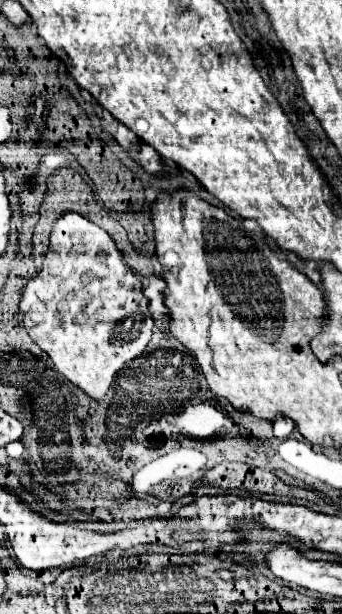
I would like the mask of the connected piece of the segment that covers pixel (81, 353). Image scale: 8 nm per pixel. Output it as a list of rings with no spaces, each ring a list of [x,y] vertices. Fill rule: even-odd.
[[[67,213],[57,219],[49,251],[43,259],[43,269],[35,279],[29,279],[19,307],[23,311],[29,337],[51,357],[61,375],[95,401],[107,395],[117,371],[127,361],[139,357],[153,335],[153,319],[149,319],[149,305],[143,295],[141,281],[123,263],[123,257],[107,231],[79,213]]]

